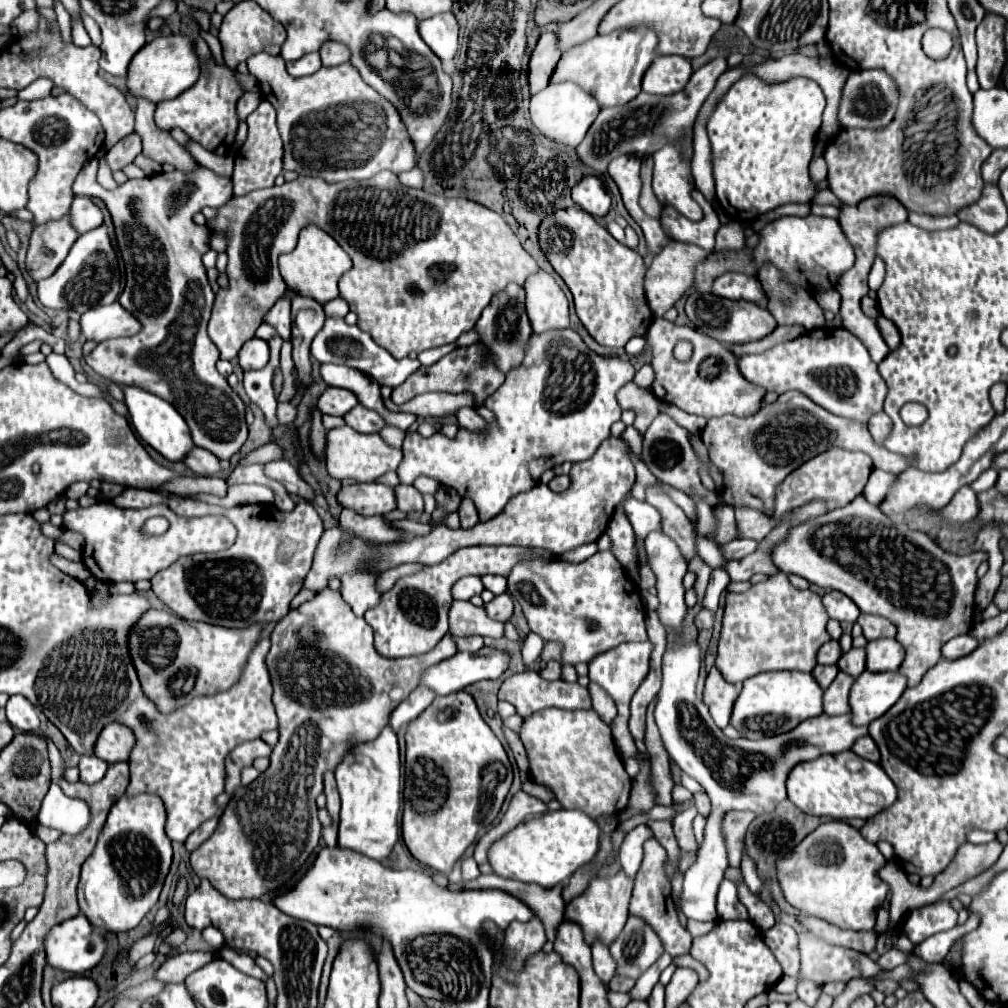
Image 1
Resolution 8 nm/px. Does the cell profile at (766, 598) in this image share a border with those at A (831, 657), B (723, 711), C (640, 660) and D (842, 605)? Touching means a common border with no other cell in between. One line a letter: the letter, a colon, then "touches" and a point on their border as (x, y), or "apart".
A: touches (819, 649)
B: touches (724, 676)
C: apart
D: touches (824, 608)

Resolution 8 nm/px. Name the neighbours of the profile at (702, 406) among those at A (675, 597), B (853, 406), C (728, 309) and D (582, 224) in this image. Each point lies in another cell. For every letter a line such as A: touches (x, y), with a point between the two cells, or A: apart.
A: apart
B: touches (748, 379)
C: touches (710, 336)
D: touches (649, 326)

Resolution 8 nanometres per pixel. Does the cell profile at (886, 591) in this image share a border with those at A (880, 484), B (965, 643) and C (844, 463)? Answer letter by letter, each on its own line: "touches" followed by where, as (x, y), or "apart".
A: touches (869, 501)
B: touches (948, 640)
C: touches (847, 503)

